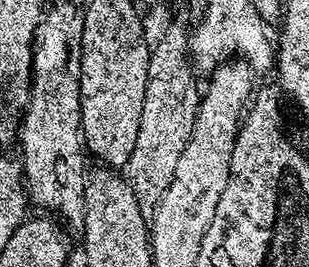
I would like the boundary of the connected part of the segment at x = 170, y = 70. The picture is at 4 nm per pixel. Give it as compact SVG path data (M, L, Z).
M174 23L166 36L153 44L148 61L148 85L144 93L144 113L140 113L140 133L136 137L136 149L128 157L124 178L136 193L136 201L143 215L150 217L164 197L172 177L176 177L176 165L180 165L180 153L192 137L200 102L200 87L194 80L196 68L190 53L188 27Z

